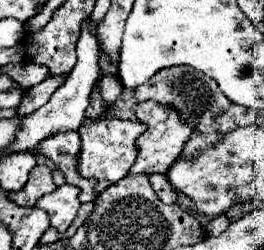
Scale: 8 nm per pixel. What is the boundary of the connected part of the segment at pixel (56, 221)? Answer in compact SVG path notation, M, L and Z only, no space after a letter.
M63 184L55 192L41 196L35 204L37 208L43 208L49 214L51 228L55 228L59 234L63 234L69 228L69 224L73 222L73 218L77 216L77 210L81 204L77 194L79 194L77 186Z

